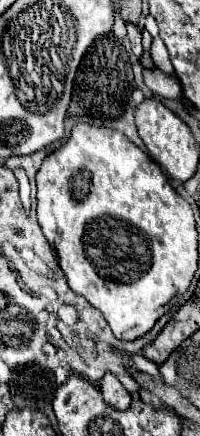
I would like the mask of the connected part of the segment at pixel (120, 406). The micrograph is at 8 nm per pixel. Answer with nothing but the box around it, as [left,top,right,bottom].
[101,372,131,410]

